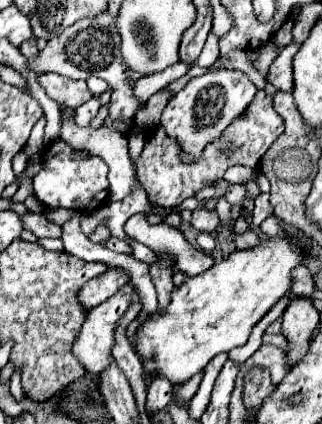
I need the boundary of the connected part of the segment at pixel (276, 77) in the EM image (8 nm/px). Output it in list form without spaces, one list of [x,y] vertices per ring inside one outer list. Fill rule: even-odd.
[[[290,43],[290,45],[282,47],[278,57],[270,65],[268,81],[280,91],[292,91],[292,87],[294,87],[294,83],[292,83],[292,57],[298,49],[300,49],[300,43]]]

